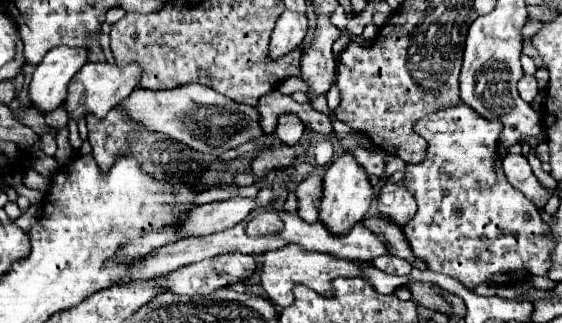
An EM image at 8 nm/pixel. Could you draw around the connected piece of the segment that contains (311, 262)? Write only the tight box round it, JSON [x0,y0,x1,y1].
[260,247,364,307]

